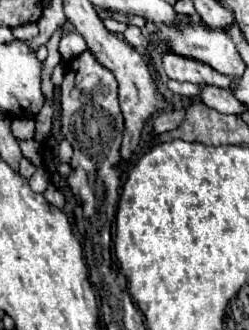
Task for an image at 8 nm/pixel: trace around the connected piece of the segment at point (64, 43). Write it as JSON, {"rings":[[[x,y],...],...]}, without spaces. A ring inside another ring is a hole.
{"rings":[[[65,34],[61,38],[61,42],[59,42],[59,52],[61,52],[63,60],[77,58],[85,50],[87,50],[87,44],[85,44],[85,40],[83,40],[81,34]]]}

